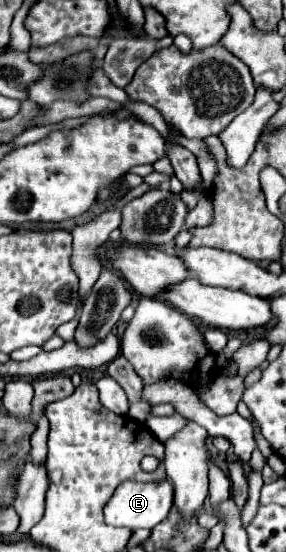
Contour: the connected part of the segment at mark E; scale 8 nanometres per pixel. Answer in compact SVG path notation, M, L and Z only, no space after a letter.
M168 480L164 482L122 482L114 496L106 502L104 508L104 520L110 526L124 526L124 528L148 528L152 530L156 524L160 524L166 516L168 510L172 508L174 500L174 488Z

